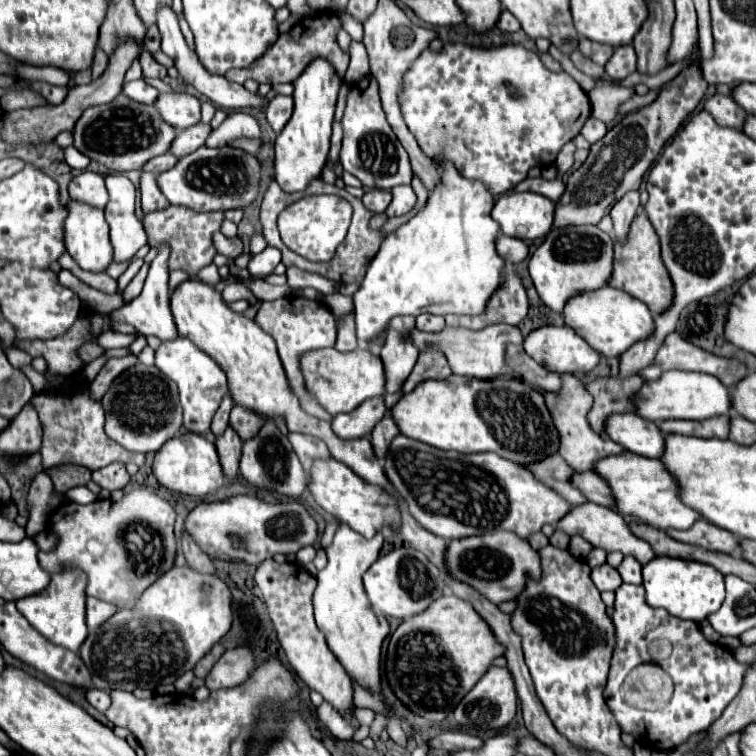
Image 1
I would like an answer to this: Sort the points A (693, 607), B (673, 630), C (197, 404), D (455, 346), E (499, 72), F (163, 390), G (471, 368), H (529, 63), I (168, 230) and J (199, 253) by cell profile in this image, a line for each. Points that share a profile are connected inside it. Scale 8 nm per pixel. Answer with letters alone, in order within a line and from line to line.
A
B
C
D G
E H
F
I J

